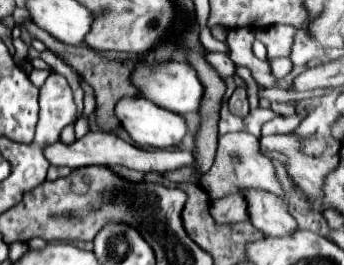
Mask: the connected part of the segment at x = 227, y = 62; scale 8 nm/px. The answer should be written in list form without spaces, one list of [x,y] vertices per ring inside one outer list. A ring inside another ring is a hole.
[[[211,52],[205,56],[207,62],[215,68],[215,72],[221,76],[221,78],[227,78],[231,74],[235,74],[235,64],[231,62],[231,58],[227,58],[227,54],[219,54],[219,52]]]

